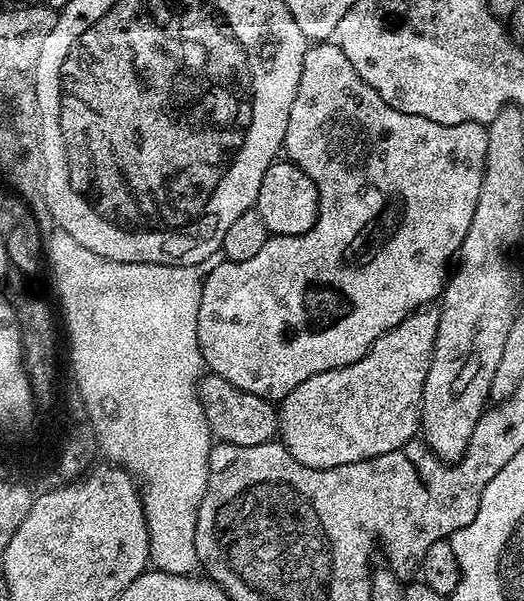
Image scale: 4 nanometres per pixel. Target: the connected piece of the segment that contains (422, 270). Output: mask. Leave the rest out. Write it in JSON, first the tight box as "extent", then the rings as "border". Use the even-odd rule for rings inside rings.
{"extent":[196,43,488,403],"border":[[[335,43],[309,44],[302,59],[302,79],[298,79],[298,95],[294,95],[294,107],[290,107],[290,123],[286,123],[283,152],[287,160],[306,171],[306,175],[310,175],[320,192],[318,219],[314,227],[310,227],[310,231],[302,235],[269,236],[266,247],[262,247],[258,255],[241,261],[224,259],[217,263],[214,271],[210,271],[202,287],[196,324],[200,354],[204,356],[205,366],[222,379],[226,379],[226,383],[234,383],[234,387],[250,391],[250,395],[258,395],[270,402],[279,403],[286,395],[290,395],[290,391],[294,391],[294,387],[298,387],[298,383],[306,383],[310,375],[346,367],[362,359],[381,335],[398,327],[398,323],[402,323],[402,319],[406,319],[409,313],[431,306],[435,302],[432,300],[435,297],[437,300],[443,294],[450,276],[450,266],[459,254],[462,239],[466,239],[466,231],[470,231],[474,207],[478,207],[478,191],[482,191],[487,142],[488,130],[478,123],[443,125],[434,123],[434,119],[422,119],[422,115],[406,115],[390,107],[390,103],[386,103],[382,95],[374,91],[374,87],[367,85],[358,76],[350,64],[350,59],[342,55]]]}

